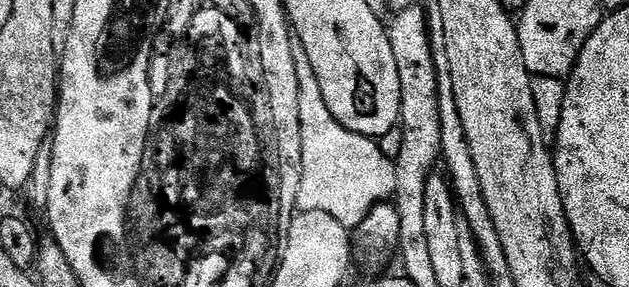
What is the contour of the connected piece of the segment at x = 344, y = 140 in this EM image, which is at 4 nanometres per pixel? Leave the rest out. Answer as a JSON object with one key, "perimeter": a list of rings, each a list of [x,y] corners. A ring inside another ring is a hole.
{"perimeter":[[[297,37],[291,40],[291,52],[299,76],[299,124],[303,132],[302,183],[297,206],[302,211],[318,210],[333,217],[346,228],[365,219],[380,202],[390,201],[396,192],[396,164],[380,150],[378,143],[362,134],[353,134],[331,116],[319,92],[319,80],[307,60],[307,52]]]}

